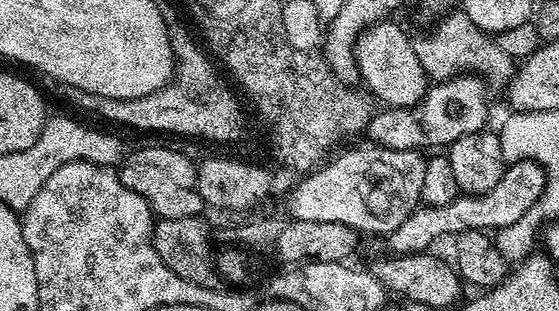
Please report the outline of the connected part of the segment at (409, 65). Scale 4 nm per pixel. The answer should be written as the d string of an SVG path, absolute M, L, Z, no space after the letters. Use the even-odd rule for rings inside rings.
M392 21L375 22L360 33L360 39L356 41L356 67L360 70L360 82L368 85L367 93L373 99L381 98L385 107L417 106L424 99L430 79L422 72L422 64L418 64L410 34Z

